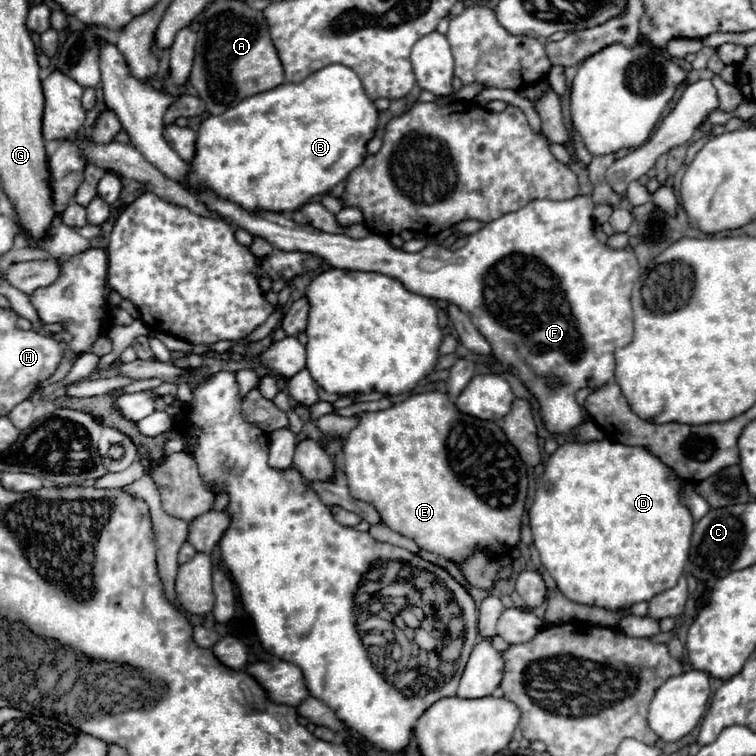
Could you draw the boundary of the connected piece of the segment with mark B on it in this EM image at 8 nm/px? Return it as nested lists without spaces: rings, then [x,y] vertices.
[[[329,64],[307,76],[301,84],[285,82],[273,90],[245,98],[219,116],[205,118],[197,132],[197,156],[191,162],[187,182],[211,188],[219,198],[235,202],[245,210],[293,212],[313,196],[329,192],[363,162],[367,142],[375,136],[377,116],[379,112],[373,100],[365,96],[359,76],[343,64]]]

